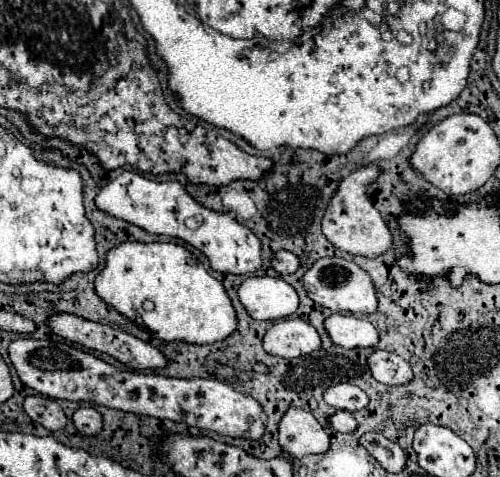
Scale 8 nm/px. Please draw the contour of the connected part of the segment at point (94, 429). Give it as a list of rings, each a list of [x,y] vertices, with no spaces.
[[[79,408],[73,414],[73,424],[75,428],[85,434],[85,436],[94,436],[103,429],[102,415],[95,408]]]

